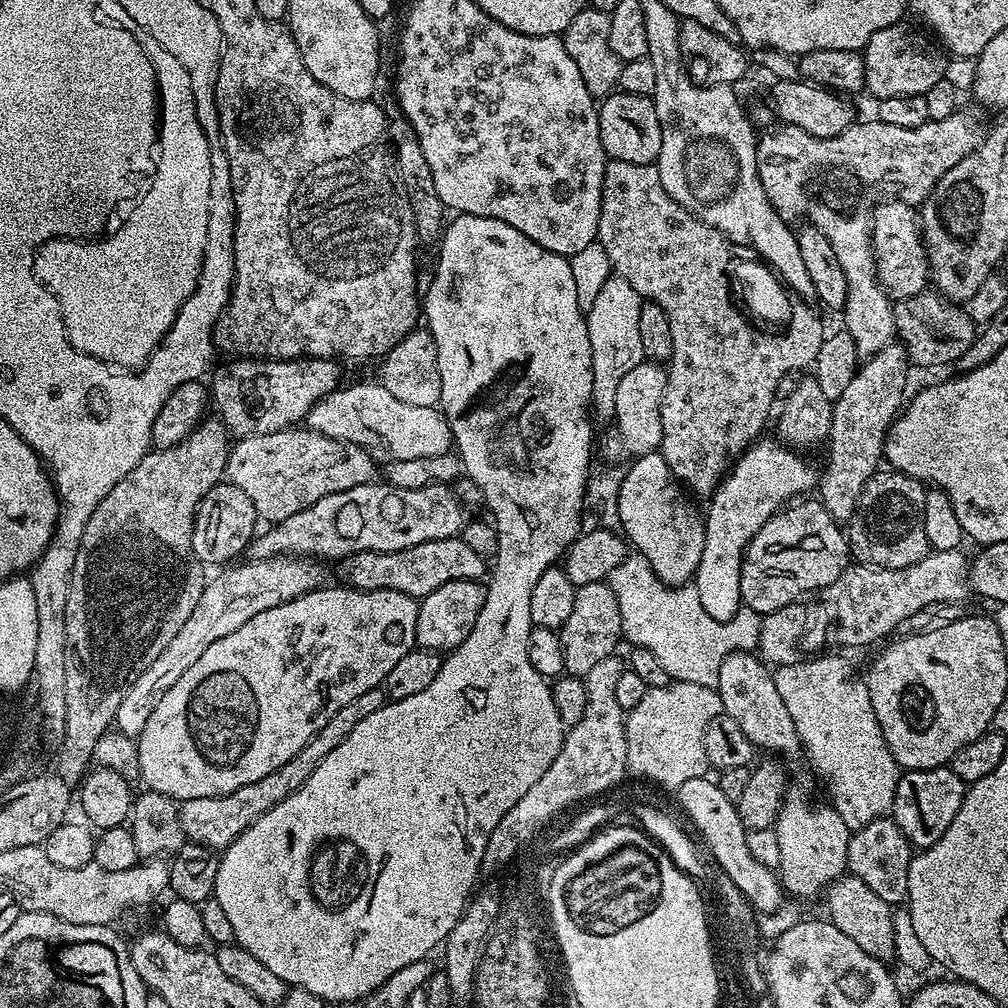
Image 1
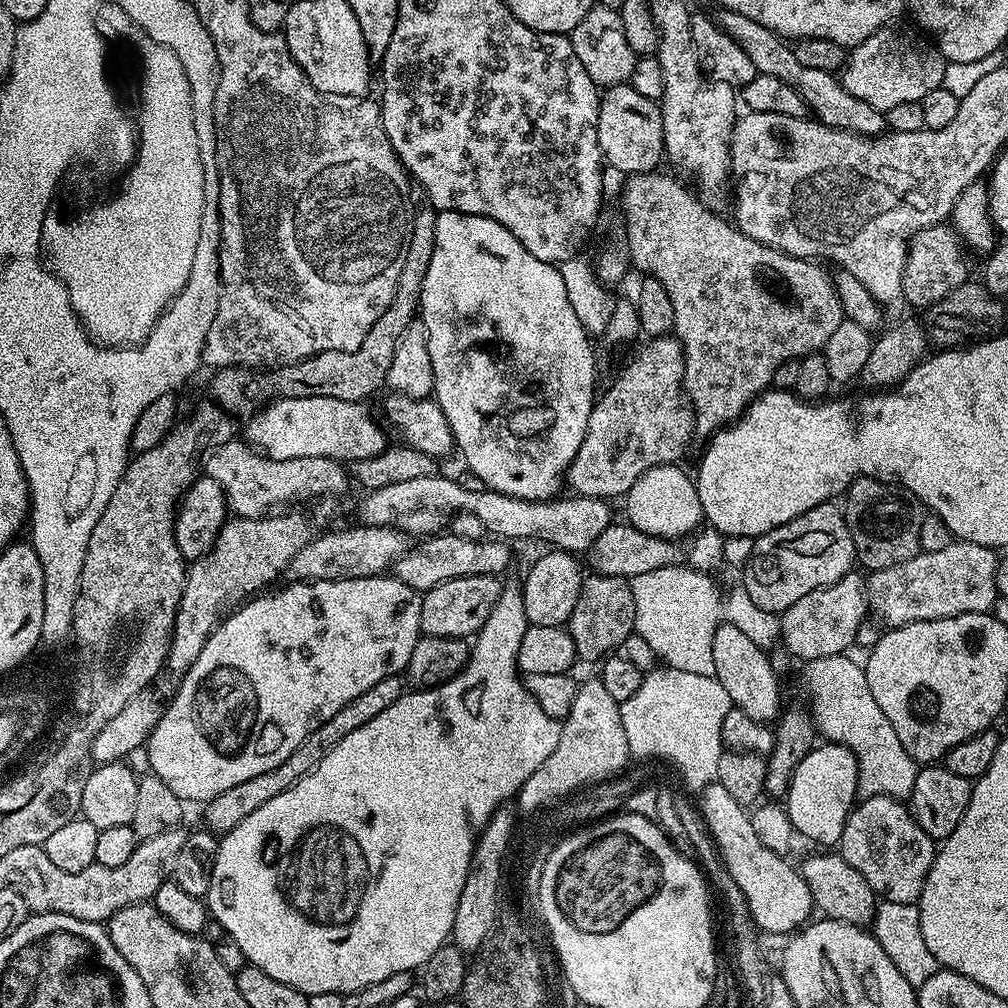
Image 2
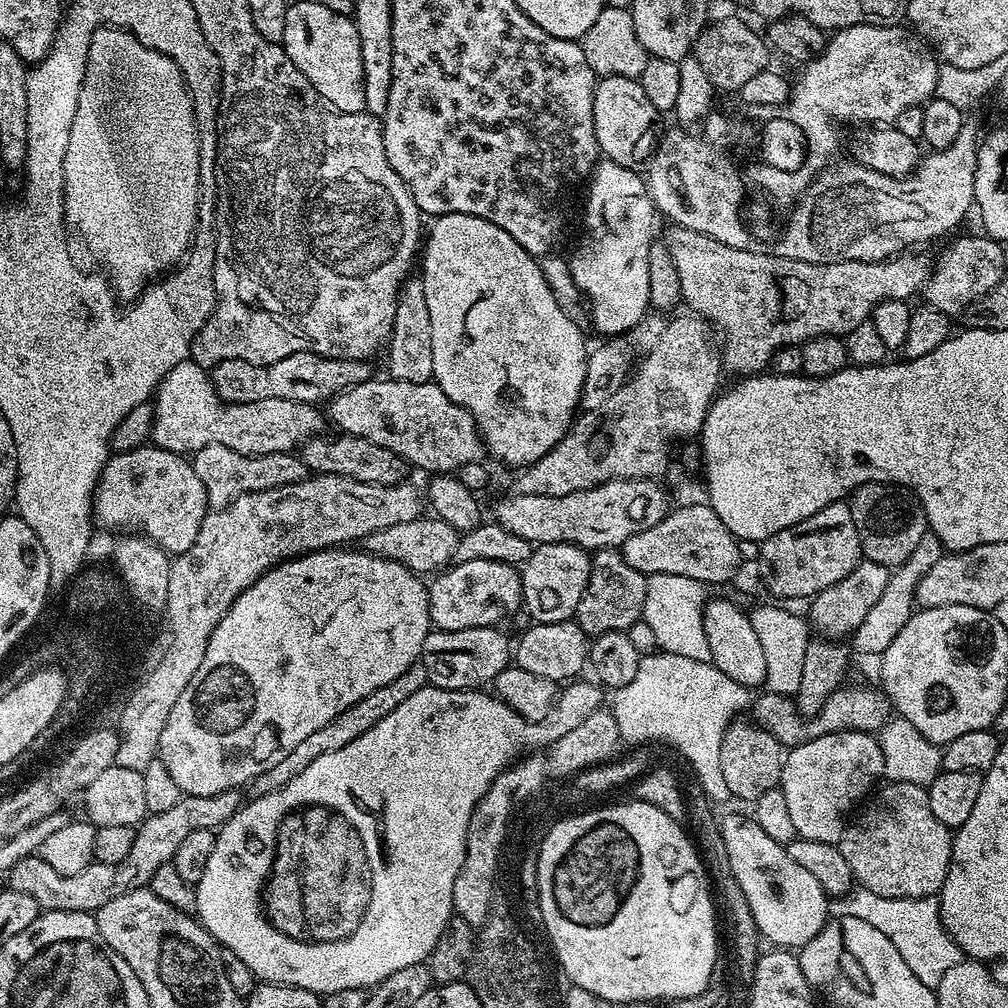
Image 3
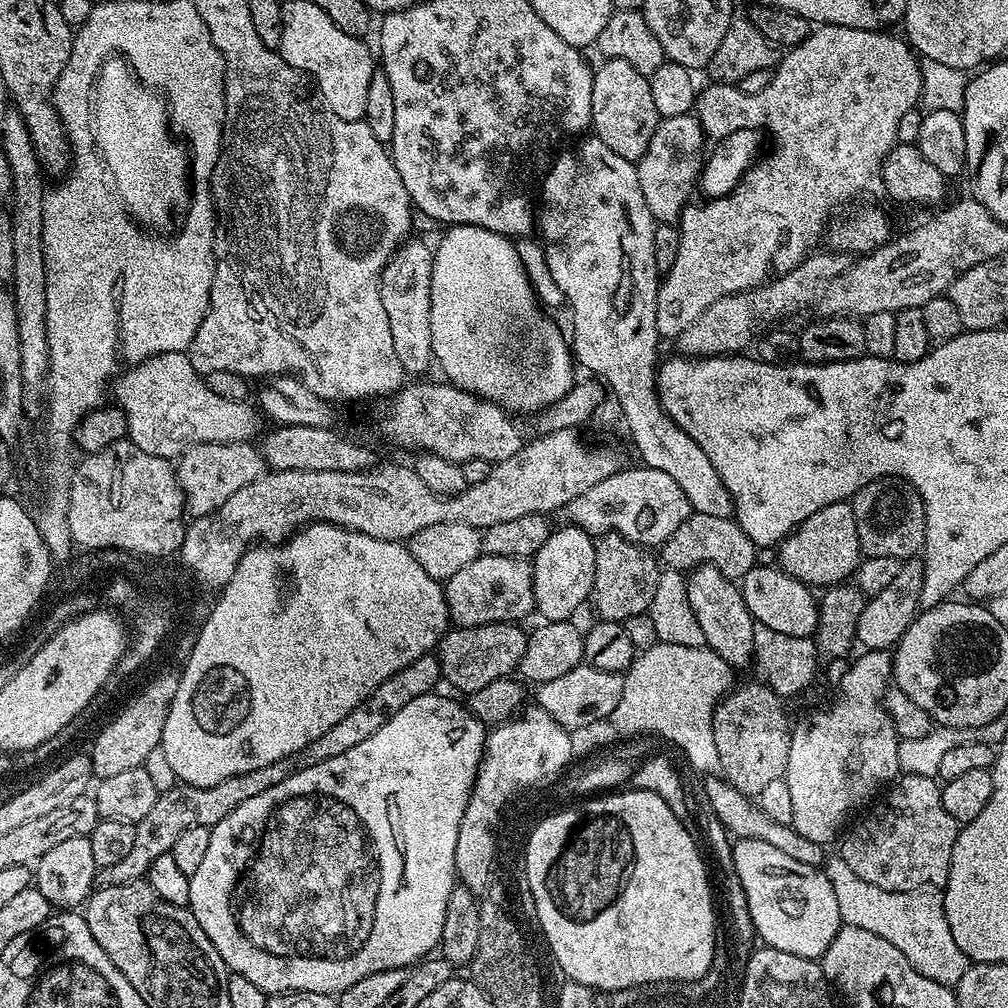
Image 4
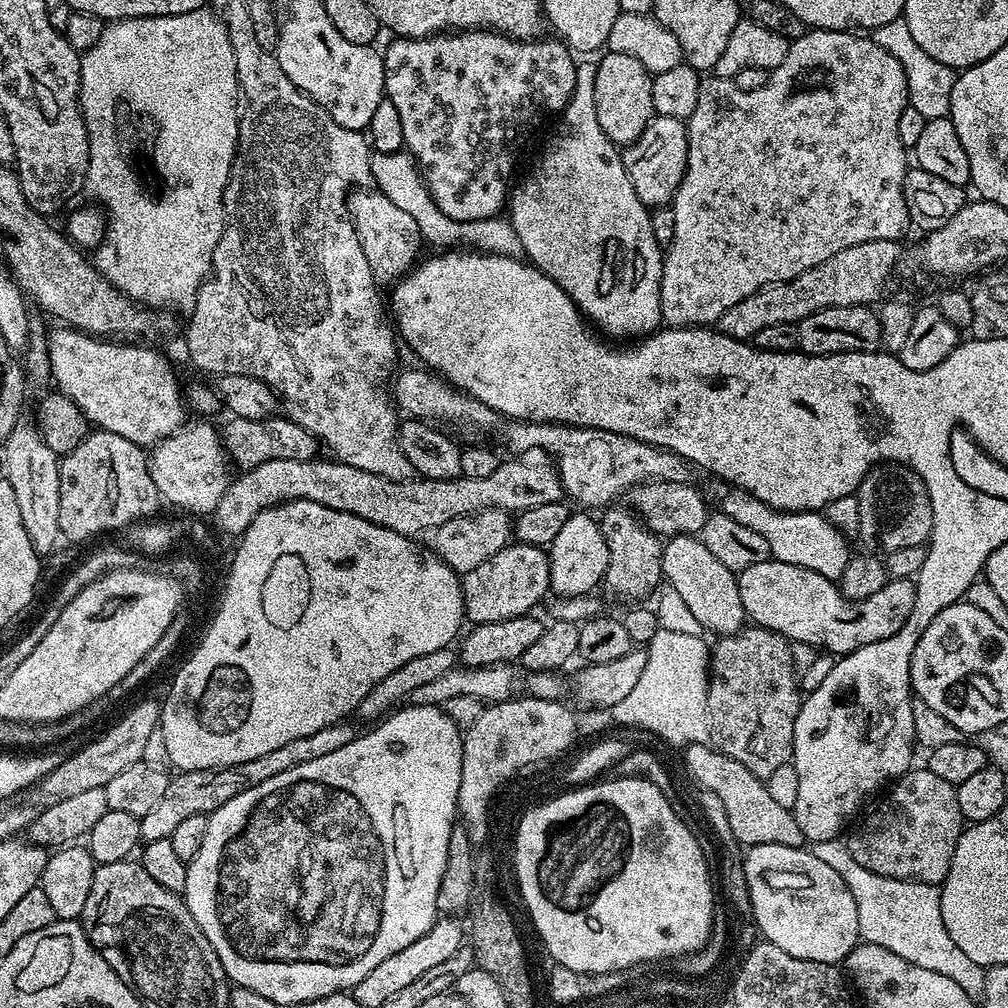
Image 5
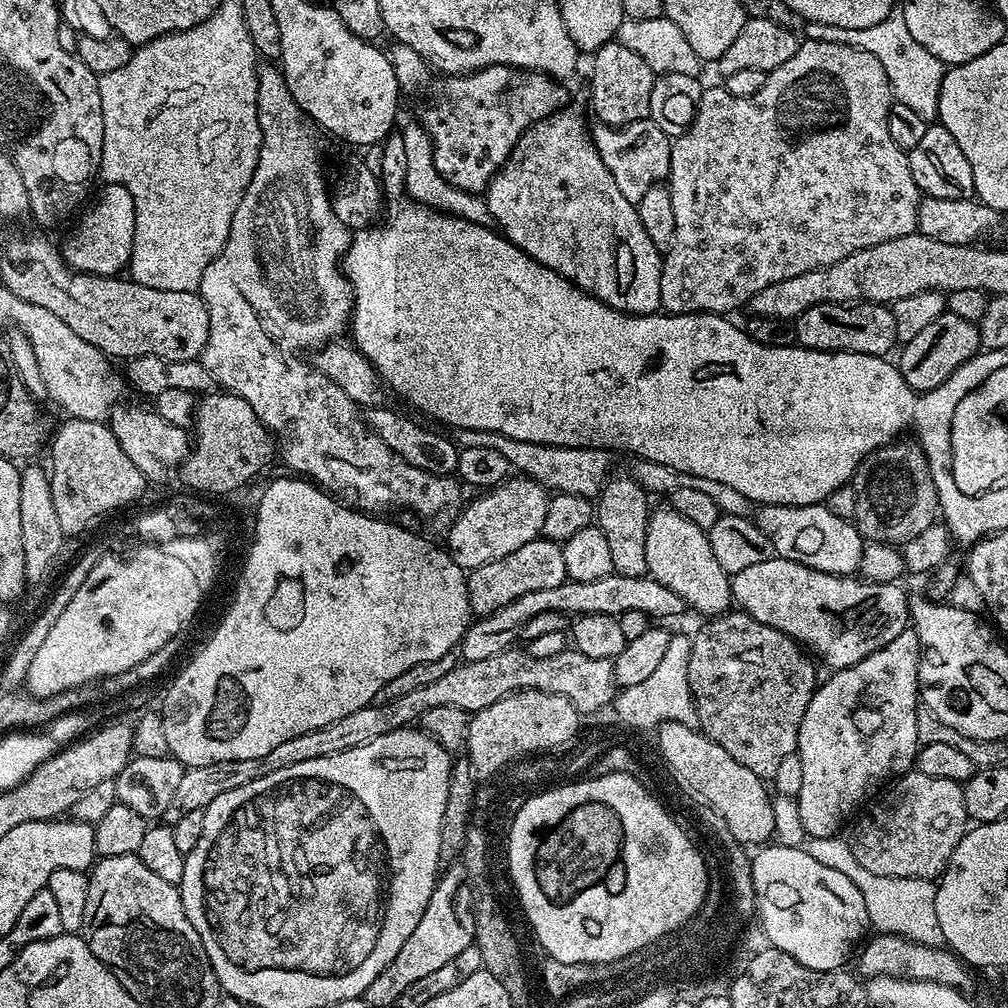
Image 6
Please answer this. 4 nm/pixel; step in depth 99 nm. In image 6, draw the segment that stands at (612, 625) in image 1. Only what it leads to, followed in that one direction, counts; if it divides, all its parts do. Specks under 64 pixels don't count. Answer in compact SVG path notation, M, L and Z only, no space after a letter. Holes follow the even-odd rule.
M613 475L600 490L594 500L594 524L606 534L610 546L612 567L626 576L643 576L648 571L646 558L646 532L648 530L649 493L639 483L635 475Z

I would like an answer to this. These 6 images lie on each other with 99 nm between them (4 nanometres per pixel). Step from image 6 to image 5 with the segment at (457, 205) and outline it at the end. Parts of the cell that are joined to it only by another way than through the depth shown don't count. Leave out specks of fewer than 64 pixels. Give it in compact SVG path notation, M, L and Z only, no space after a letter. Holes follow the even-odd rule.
M404 150L399 153L398 159L400 159L400 164L394 163L395 159L389 153L373 151L370 160L372 178L375 185L383 191L394 206L405 211L410 215L410 218L414 218L414 222L418 223L421 239L425 243L431 242L432 245L438 246L437 248L446 250L457 247L459 241L464 243L461 244L464 246L469 245L466 243L472 242L471 247L480 252L516 259L521 259L524 256L522 242L518 239L518 234L515 233L510 220L502 216L491 216L488 219L462 222L442 214L429 194L413 157Z

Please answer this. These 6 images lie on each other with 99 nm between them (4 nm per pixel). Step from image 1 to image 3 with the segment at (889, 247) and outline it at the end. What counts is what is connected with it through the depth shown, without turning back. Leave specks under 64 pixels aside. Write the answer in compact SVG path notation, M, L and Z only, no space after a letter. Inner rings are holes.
M987 234L979 235L958 237L941 254L940 261L935 261L934 271L922 289L923 303L930 305L934 310L945 312L950 318L956 318L975 300L982 298L982 294L994 290L994 286L998 286L1001 280L1005 279L1005 245Z

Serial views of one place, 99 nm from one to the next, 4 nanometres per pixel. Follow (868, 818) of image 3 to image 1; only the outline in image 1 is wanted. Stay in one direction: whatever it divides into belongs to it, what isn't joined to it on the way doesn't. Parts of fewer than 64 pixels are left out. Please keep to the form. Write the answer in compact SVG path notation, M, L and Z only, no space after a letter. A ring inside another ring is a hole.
M892 819L872 820L866 826L855 829L848 837L847 871L866 882L866 886L870 886L882 902L900 906L908 899L908 867L913 855L912 845Z

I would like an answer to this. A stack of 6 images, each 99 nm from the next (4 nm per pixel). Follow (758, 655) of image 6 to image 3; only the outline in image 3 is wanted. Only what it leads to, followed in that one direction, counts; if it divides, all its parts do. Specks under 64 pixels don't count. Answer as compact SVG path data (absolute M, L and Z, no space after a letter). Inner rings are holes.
M736 718L726 729L721 746L723 781L727 783L732 798L755 802L762 798L762 794L766 794L766 790L777 787L782 778L785 755L786 749L776 741L774 734L770 734L765 728L759 728L751 719Z

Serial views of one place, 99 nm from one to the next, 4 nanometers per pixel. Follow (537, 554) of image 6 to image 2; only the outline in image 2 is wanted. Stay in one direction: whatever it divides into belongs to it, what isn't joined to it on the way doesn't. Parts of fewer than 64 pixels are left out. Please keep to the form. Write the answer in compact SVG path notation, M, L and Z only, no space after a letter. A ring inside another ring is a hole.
M467 576L466 578L450 578L450 582L442 582L430 591L423 593L420 605L420 630L425 636L438 638L475 637L480 628L490 618L490 610L500 597L501 581L494 576Z

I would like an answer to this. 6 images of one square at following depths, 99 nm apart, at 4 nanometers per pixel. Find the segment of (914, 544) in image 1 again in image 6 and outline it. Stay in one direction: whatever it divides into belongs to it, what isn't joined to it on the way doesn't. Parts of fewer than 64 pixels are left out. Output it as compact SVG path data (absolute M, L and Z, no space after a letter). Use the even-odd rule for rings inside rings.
M908 438L869 452L850 481L858 494L854 523L865 541L903 546L910 538L922 534L926 526L937 523L940 503L928 469L928 455L919 443L911 444L904 439Z

